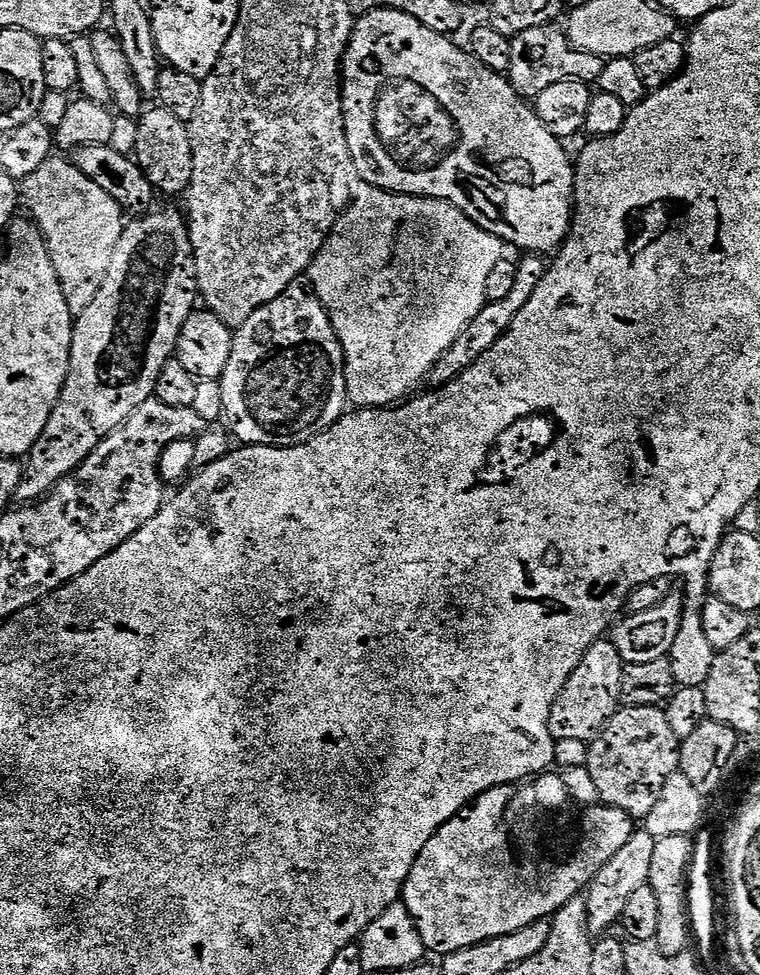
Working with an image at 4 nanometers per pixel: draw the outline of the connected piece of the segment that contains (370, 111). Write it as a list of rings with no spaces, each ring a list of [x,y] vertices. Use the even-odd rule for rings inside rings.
[[[382,6],[382,8],[376,8],[373,12],[368,12],[364,17],[357,19],[355,21],[354,27],[352,29],[352,37],[348,43],[347,50],[344,51],[344,58],[342,61],[342,80],[345,85],[347,85],[346,92],[349,97],[356,96],[356,113],[349,115],[347,117],[344,129],[346,130],[346,142],[350,146],[350,154],[352,155],[352,167],[354,169],[355,175],[359,177],[363,183],[373,184],[375,188],[381,188],[387,192],[394,192],[398,196],[425,196],[426,198],[434,198],[435,200],[445,200],[448,204],[454,205],[458,210],[462,210],[462,214],[469,216],[476,225],[482,230],[486,230],[490,234],[494,234],[499,240],[504,241],[505,245],[511,246],[512,244],[516,248],[521,248],[522,251],[528,252],[527,254],[552,254],[559,249],[560,245],[564,243],[568,238],[568,232],[572,229],[572,214],[574,211],[574,197],[576,195],[576,169],[574,167],[573,157],[568,157],[568,152],[562,141],[557,138],[554,134],[550,134],[550,130],[541,128],[539,123],[531,122],[532,124],[524,124],[524,120],[532,120],[534,116],[533,109],[528,108],[523,104],[520,99],[522,99],[521,93],[517,91],[514,87],[513,81],[509,79],[507,75],[491,72],[486,66],[482,66],[476,61],[476,57],[472,55],[471,51],[464,50],[460,52],[460,48],[455,44],[455,39],[449,38],[445,33],[437,30],[431,24],[423,24],[418,22],[418,18],[407,15],[405,9],[403,8],[391,8],[389,6]],[[413,88],[416,91],[416,97],[413,100],[407,100],[404,97],[404,92],[408,92]]]

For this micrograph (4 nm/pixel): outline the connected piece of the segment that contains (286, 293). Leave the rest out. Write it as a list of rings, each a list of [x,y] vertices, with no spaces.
[[[303,279],[286,286],[274,302],[266,302],[266,306],[254,310],[244,325],[235,329],[234,340],[237,345],[244,344],[244,356],[240,350],[233,351],[228,369],[220,375],[218,384],[224,391],[220,402],[224,411],[222,424],[229,433],[236,434],[246,427],[249,416],[260,427],[259,444],[267,448],[293,448],[318,438],[318,434],[345,415],[350,401],[344,377],[344,351],[322,302]]]

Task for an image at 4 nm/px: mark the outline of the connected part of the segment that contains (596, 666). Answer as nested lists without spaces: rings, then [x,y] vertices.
[[[598,639],[588,647],[582,662],[578,662],[574,674],[570,674],[566,686],[562,686],[562,690],[552,707],[548,725],[553,740],[557,742],[581,742],[580,740],[591,742],[595,740],[598,733],[608,725],[612,715],[621,707],[620,695],[622,694],[622,670],[624,665],[625,662],[618,654],[615,646],[612,645],[611,639]]]

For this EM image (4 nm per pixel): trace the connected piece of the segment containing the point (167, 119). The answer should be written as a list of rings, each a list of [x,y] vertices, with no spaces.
[[[159,106],[149,107],[147,111],[139,117],[138,120],[138,142],[134,149],[134,159],[140,168],[146,174],[146,178],[151,182],[152,187],[157,193],[168,196],[176,196],[187,193],[188,184],[192,181],[192,143],[190,142],[190,128],[187,123],[178,118],[174,118],[174,114],[170,114],[170,110]]]

